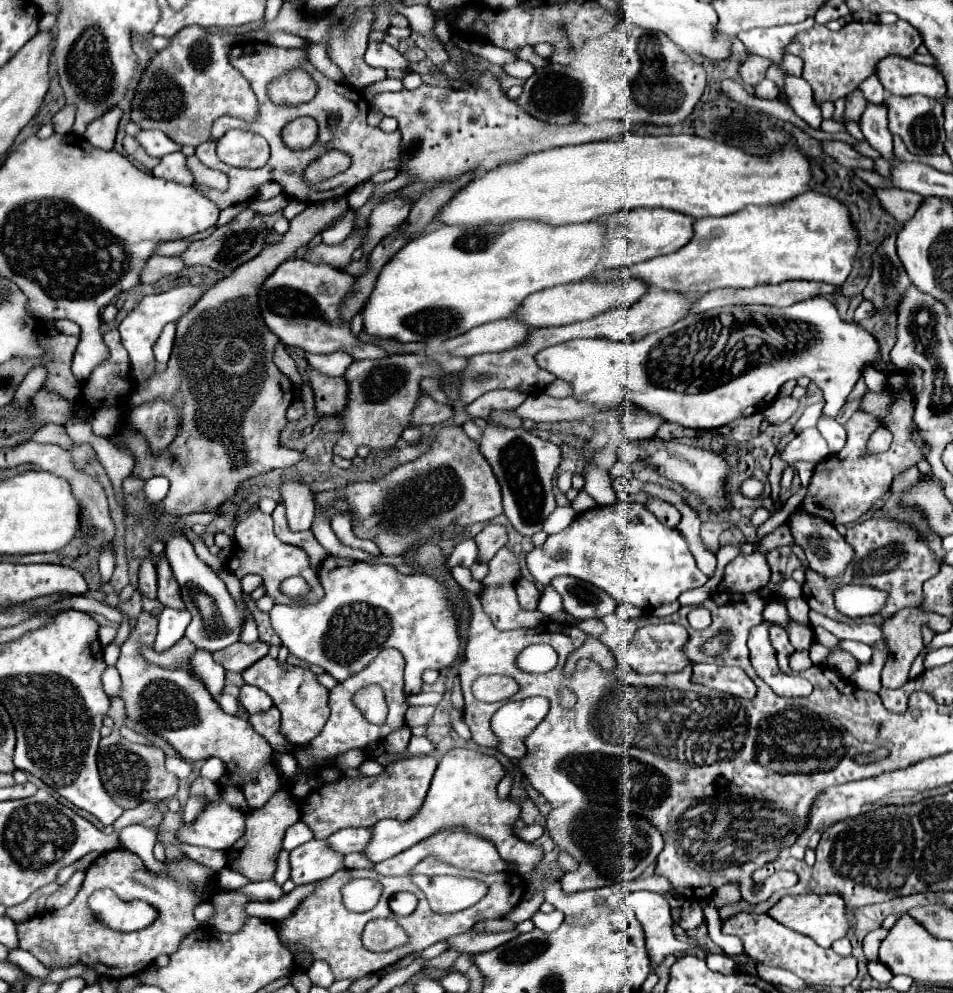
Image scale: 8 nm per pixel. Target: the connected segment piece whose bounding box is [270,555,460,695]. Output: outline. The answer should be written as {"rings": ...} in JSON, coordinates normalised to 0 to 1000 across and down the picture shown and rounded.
{"rings":[[[344,561],[336,573],[336,587],[340,591],[340,601],[329,609],[288,609],[283,615],[285,631],[294,639],[296,650],[302,652],[306,660],[338,672],[342,678],[361,686],[378,678],[401,654],[413,652],[424,660],[426,678],[424,694],[428,700],[441,698],[443,678],[447,674],[466,674],[483,658],[483,639],[476,613],[472,609],[470,595],[458,587],[455,581],[445,577],[422,579],[409,569],[384,569],[380,565]]]}

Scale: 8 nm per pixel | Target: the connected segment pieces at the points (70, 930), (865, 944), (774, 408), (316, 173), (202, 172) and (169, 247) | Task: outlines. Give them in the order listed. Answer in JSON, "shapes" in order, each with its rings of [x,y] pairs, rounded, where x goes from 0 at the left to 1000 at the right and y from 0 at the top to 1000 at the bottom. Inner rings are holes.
{"shapes":[[[[132,855],[113,857],[113,859],[109,859],[109,863],[105,861],[92,873],[86,895],[82,897],[82,901],[78,903],[78,907],[73,911],[59,915],[59,917],[40,919],[27,927],[17,930],[19,954],[34,958],[34,960],[44,958],[44,962],[38,960],[38,964],[44,966],[44,970],[50,976],[76,972],[76,970],[84,968],[92,974],[99,974],[105,982],[111,982],[111,984],[115,984],[120,978],[122,978],[122,984],[136,984],[149,976],[153,976],[166,962],[180,962],[183,958],[187,958],[189,950],[199,940],[204,940],[206,936],[212,934],[204,925],[201,917],[206,911],[216,907],[218,899],[212,899],[210,893],[218,895],[220,891],[225,891],[227,877],[222,877],[222,875],[214,873],[212,869],[206,869],[197,863],[193,863],[191,867],[174,867],[172,871],[174,871],[174,879],[159,879],[153,875],[153,871],[149,869],[149,865],[143,859],[132,857]],[[185,887],[195,887],[195,889],[185,889]],[[109,893],[118,895],[130,907],[149,905],[149,907],[157,909],[159,913],[164,913],[168,917],[166,927],[162,927],[157,934],[153,934],[149,938],[141,938],[141,940],[120,938],[120,936],[111,934],[109,930],[101,927],[101,923],[92,915],[92,903],[101,895],[109,895]],[[44,948],[57,950],[55,962],[46,960],[46,956],[42,954]],[[124,978],[128,978],[128,982],[124,982]]],[[[919,936],[915,940],[911,940],[905,948],[905,956],[907,956],[907,962],[911,968],[919,968],[919,962],[921,962],[921,954],[923,950],[928,948],[928,942],[932,942],[930,936]]],[[[814,400],[812,406],[802,412],[802,422],[806,422],[808,426],[823,426],[831,420],[835,410],[837,404],[833,400]]],[[[344,152],[336,160],[332,160],[332,164],[327,164],[323,168],[323,172],[319,172],[319,178],[325,184],[336,184],[336,182],[361,172],[365,166],[367,166],[365,156],[361,156],[357,152]]],[[[206,156],[197,158],[197,170],[201,172],[206,184],[210,184],[210,186],[218,186],[222,190],[235,190],[237,188],[237,176],[231,172],[218,170],[214,164],[208,162]]],[[[191,241],[191,243],[180,243],[180,245],[174,245],[174,247],[168,247],[164,255],[168,257],[191,257],[197,249],[199,249],[199,241]]]]}

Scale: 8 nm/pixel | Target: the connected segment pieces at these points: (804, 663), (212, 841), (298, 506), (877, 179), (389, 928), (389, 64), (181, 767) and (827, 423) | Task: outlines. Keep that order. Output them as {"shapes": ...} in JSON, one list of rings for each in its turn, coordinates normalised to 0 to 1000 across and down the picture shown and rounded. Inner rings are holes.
{"shapes":[[[[833,656],[833,658],[829,660],[829,672],[831,672],[833,676],[842,676],[842,674],[852,672],[852,666],[850,666],[848,656]]],[[[208,782],[199,795],[199,801],[212,801],[220,809],[214,815],[214,819],[206,825],[201,831],[191,831],[187,837],[187,847],[189,849],[216,853],[220,855],[241,855],[250,845],[256,841],[256,819],[250,815],[243,815],[231,807],[231,793],[225,787]]],[[[298,484],[294,488],[294,507],[300,511],[302,529],[306,535],[325,533],[329,523],[329,494],[321,484]]],[[[898,170],[896,172],[902,180],[909,182],[913,188],[936,188],[936,182],[932,178],[921,176],[919,172],[909,172],[906,170]]],[[[392,925],[382,934],[380,940],[380,952],[386,958],[409,958],[426,948],[426,938],[413,925]]],[[[386,41],[386,49],[382,55],[382,61],[388,67],[401,67],[401,69],[422,69],[428,72],[430,63],[405,41]]],[[[183,760],[183,762],[176,762],[174,764],[174,772],[180,776],[180,778],[185,778],[185,782],[187,784],[195,784],[197,780],[199,780],[199,768],[195,766],[195,764],[191,764],[189,760]]],[[[860,418],[860,422],[858,422],[858,434],[867,442],[867,446],[871,450],[871,458],[877,458],[888,448],[888,434],[886,434],[884,428],[877,426],[877,422]]]]}

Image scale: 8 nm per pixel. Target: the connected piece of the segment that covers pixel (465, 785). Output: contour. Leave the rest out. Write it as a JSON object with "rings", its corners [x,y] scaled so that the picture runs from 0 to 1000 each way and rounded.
{"rings":[[[472,754],[460,768],[460,774],[449,795],[449,805],[445,805],[445,813],[441,813],[439,819],[428,827],[418,827],[418,825],[397,827],[390,833],[390,847],[382,855],[382,859],[392,869],[399,869],[453,843],[458,837],[485,833],[518,849],[525,863],[533,869],[539,869],[544,873],[544,879],[550,885],[554,885],[558,877],[565,873],[565,869],[569,867],[571,857],[569,853],[541,843],[539,827],[546,823],[546,811],[537,805],[525,805],[520,799],[520,791],[529,778],[531,776],[520,762],[495,754]]]}

